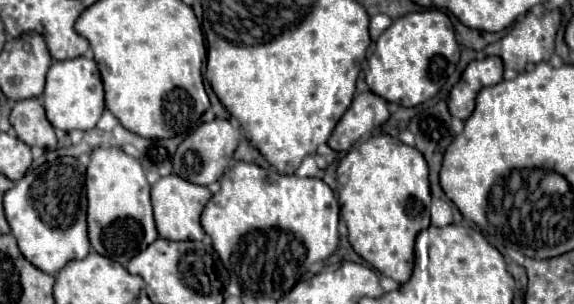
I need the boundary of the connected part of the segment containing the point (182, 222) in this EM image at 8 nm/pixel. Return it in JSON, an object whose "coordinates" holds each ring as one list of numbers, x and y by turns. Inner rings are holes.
{"coordinates":[[175,173,161,177,157,181,157,185,151,187,151,203,153,203,155,225,157,225,159,235,163,239,171,239,171,241,185,241,185,239,201,241,205,237,205,231,199,223,199,217,201,217,205,203,209,201,209,197,211,197,211,191,207,187,183,181],[155,203,157,203,157,207,155,207]]}

